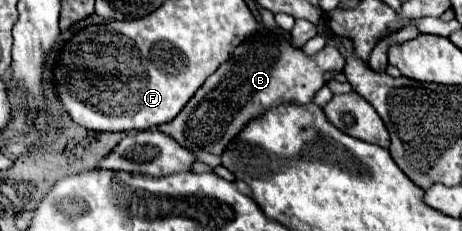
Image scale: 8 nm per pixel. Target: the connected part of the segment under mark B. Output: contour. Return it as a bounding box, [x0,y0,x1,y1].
[157,25,343,155]

